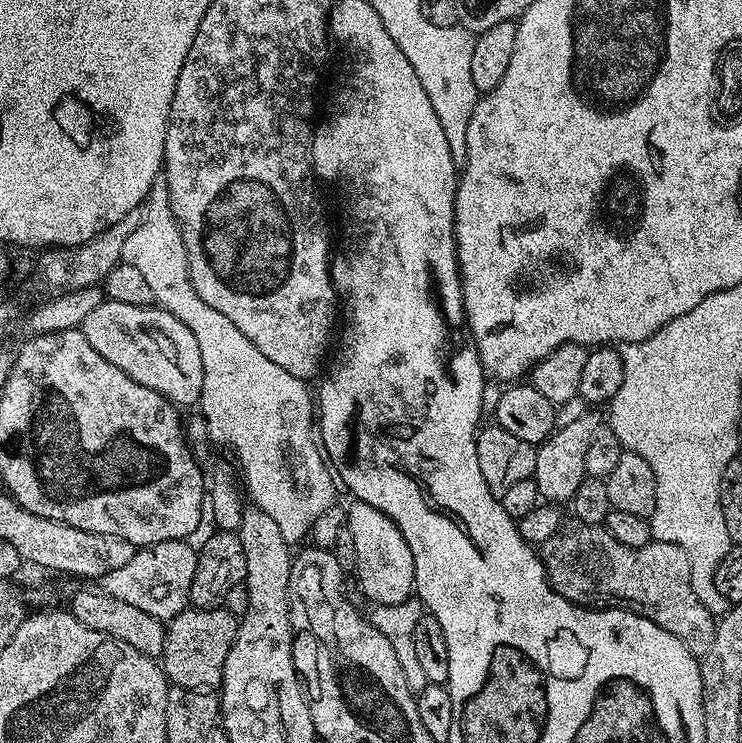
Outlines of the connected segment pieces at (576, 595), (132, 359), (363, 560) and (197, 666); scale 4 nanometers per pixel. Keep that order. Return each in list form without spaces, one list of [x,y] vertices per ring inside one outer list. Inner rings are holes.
[[[565,522],[553,536],[546,538],[544,544],[539,545],[538,551],[552,591],[566,598],[571,604],[597,610],[621,608],[638,614],[654,622],[654,626],[662,626],[666,634],[674,634],[674,638],[678,638],[682,646],[686,646],[686,650],[690,650],[697,658],[703,657],[713,645],[718,620],[713,609],[702,606],[702,602],[698,602],[698,594],[694,594],[694,586],[690,582],[690,558],[686,558],[686,550],[682,550],[682,546],[653,540],[646,546],[630,548],[622,546],[611,536],[604,524]]]
[[[108,300],[99,304],[94,310],[90,310],[90,314],[86,314],[80,328],[88,328],[88,335],[85,338],[90,346],[102,355],[102,358],[118,366],[123,373],[134,378],[140,385],[162,394],[178,406],[195,405],[199,401],[204,371],[198,342],[195,341],[193,332],[168,311],[159,306],[138,307]]]
[[[359,502],[353,503],[353,508],[350,507],[346,512],[346,530],[350,534],[350,538],[354,538],[354,554],[356,555],[356,571],[357,577],[364,576],[364,592],[372,599],[373,605],[377,604],[397,604],[403,600],[409,599],[413,595],[416,586],[416,575],[414,574],[414,554],[410,554],[410,546],[406,542],[406,538],[402,538],[402,530],[398,530],[396,523],[391,520],[382,510],[374,510],[374,506],[362,504]]]
[[[191,606],[179,612],[177,616],[167,621],[164,629],[164,650],[162,653],[162,667],[165,676],[177,688],[189,688],[195,692],[206,692],[219,689],[224,681],[224,663],[230,646],[236,640],[237,617],[227,608],[193,608]]]

